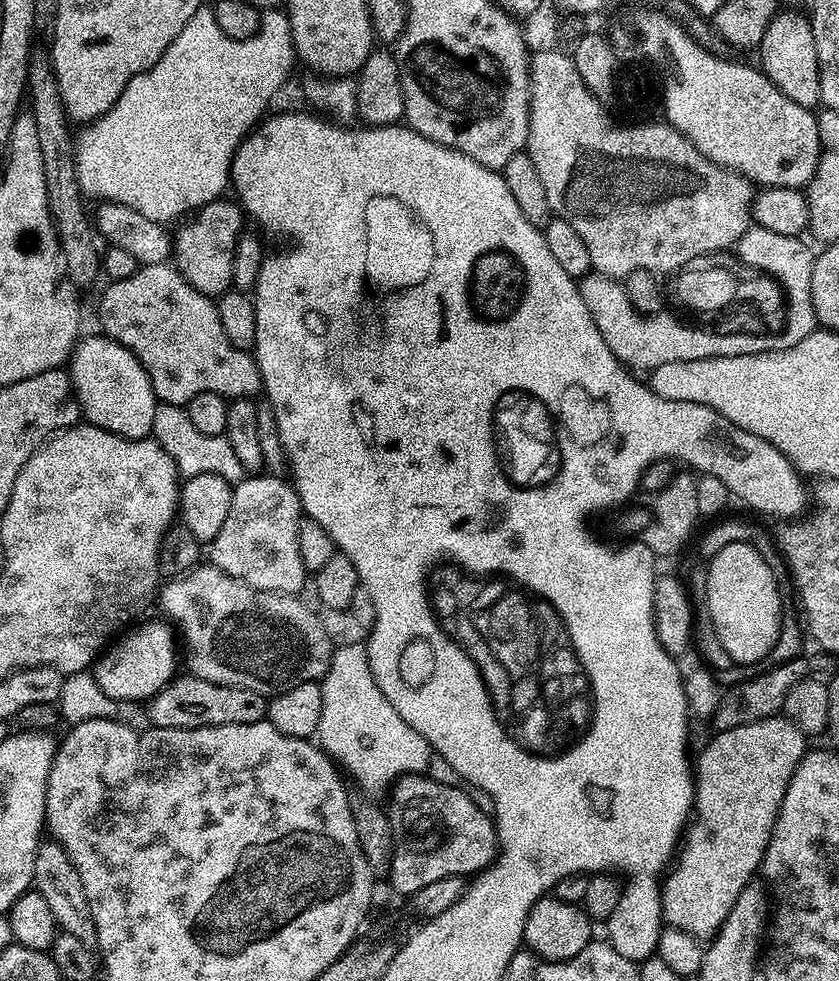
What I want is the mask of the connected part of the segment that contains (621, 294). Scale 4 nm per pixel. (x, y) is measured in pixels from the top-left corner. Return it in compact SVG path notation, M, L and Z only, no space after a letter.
M749 226L746 234L742 234L742 238L738 238L734 245L735 255L739 256L743 264L766 273L784 288L792 328L788 328L788 336L781 340L775 340L773 336L751 336L748 332L707 332L704 328L697 328L685 322L679 315L668 316L667 311L655 314L639 312L632 305L628 291L619 279L604 276L595 270L579 281L582 302L586 302L586 310L590 310L594 326L598 326L602 338L606 338L606 346L610 346L610 350L620 359L621 364L632 370L651 370L658 366L666 366L666 362L698 362L706 358L730 358L759 352L776 352L780 348L789 348L802 342L802 338L809 336L817 327L810 292L814 252L811 252L804 242L795 236L774 234L774 230Z

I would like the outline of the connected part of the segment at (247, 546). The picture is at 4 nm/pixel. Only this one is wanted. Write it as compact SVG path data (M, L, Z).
M271 474L249 475L233 487L230 514L226 514L218 538L210 542L211 563L227 576L260 592L280 592L295 597L303 590L306 579L302 554L298 554L301 519L300 497L287 479Z

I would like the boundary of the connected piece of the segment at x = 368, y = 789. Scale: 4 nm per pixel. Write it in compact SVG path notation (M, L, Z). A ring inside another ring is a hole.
M363 643L344 644L335 649L330 660L330 666L324 672L323 680L319 681L322 690L322 722L318 733L319 747L323 748L333 761L345 773L356 779L361 793L369 797L379 797L379 792L387 793L401 776L414 776L429 771L428 759L433 759L432 747L415 732L406 722L402 722L402 714L386 702L386 694L378 690L378 682L374 682L374 674L370 670L368 650Z

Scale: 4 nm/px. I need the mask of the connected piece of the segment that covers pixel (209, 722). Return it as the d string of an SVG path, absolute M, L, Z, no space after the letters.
M180 674L169 681L155 697L147 701L149 720L147 723L158 728L205 728L253 724L267 717L268 701L269 697L254 688L222 686L215 680L203 680L195 674Z

